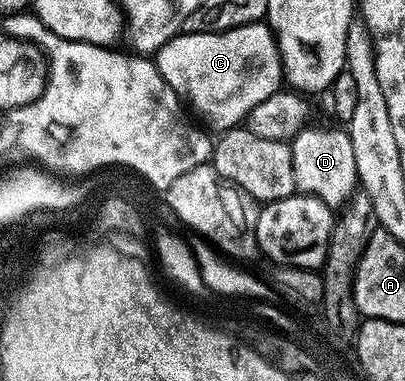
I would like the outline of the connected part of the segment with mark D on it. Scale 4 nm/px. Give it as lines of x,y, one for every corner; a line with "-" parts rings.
308,126
290,141
293,154
293,178
296,189
304,196
321,198
332,210
339,210
356,195
359,179
357,162
353,162
353,142
346,131

